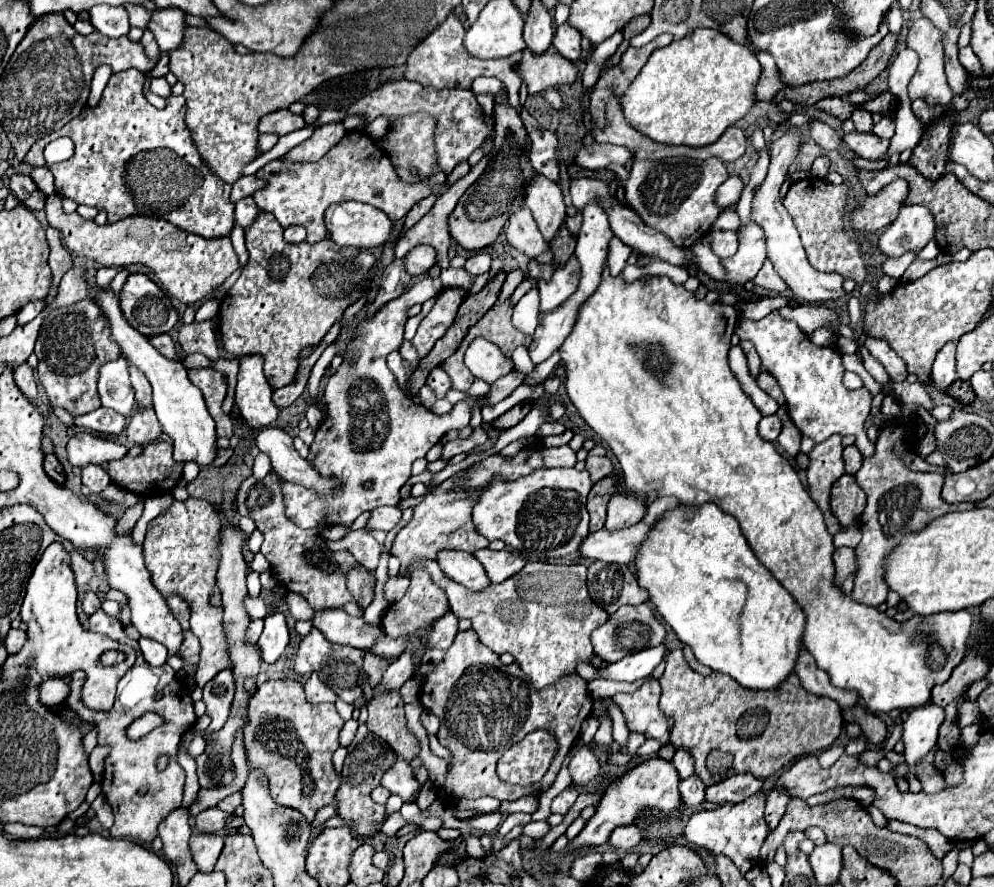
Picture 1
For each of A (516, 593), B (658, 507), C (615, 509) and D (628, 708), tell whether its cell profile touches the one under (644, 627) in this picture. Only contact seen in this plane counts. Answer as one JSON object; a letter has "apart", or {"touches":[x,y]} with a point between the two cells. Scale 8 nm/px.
{"A":{"touches":[592,633]},"B":"apart","C":"apart","D":"apart"}

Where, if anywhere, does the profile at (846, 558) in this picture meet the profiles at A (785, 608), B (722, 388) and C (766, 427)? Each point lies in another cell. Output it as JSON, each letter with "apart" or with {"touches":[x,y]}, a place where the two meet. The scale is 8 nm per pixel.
{"A":"apart","B":{"touches":[834,575]},"C":"apart"}

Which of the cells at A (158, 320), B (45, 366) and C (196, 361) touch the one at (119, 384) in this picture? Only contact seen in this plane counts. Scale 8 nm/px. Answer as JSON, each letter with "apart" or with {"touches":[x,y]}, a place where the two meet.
{"A":"apart","B":{"touches":[98,378]},"C":"apart"}

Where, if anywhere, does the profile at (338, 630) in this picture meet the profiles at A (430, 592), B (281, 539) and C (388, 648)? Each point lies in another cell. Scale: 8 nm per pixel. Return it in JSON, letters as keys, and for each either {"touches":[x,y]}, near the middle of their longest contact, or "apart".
{"A":{"touches":[383,629]},"B":{"touches":[329,609]},"C":{"touches":[376,641]}}

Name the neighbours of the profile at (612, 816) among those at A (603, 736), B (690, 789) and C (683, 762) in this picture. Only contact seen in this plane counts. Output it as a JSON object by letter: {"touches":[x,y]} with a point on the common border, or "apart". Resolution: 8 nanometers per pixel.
{"A":"apart","B":{"touches":[679,795]},"C":{"touches":[676,770]}}

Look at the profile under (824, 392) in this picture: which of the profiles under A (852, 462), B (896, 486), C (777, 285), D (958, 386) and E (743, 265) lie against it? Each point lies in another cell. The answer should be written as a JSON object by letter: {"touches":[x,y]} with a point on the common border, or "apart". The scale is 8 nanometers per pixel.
{"A":{"touches":[859,450]},"B":{"touches":[872,453]},"C":"apart","D":"apart","E":"apart"}

